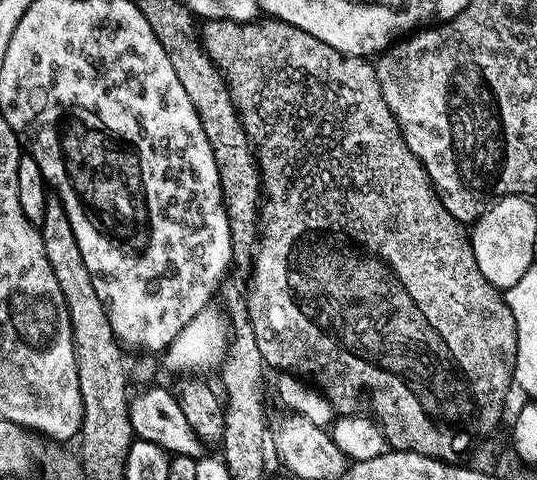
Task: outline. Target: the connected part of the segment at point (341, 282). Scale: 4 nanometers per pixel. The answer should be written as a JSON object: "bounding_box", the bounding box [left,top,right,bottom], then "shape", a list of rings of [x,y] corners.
{"bounding_box":[198,17,518,464],"shape":[[[265,17],[254,22],[214,18],[205,21],[198,33],[208,59],[216,65],[232,92],[232,103],[240,114],[260,168],[263,202],[258,210],[258,222],[262,229],[251,263],[252,287],[249,290],[247,288],[246,299],[254,340],[265,363],[271,369],[273,366],[276,370],[284,370],[280,372],[287,372],[301,380],[325,372],[352,390],[362,389],[372,401],[371,413],[391,449],[409,450],[455,464],[467,459],[477,445],[476,437],[490,433],[499,424],[500,413],[504,410],[504,397],[508,389],[513,389],[518,328],[514,324],[514,312],[510,312],[504,303],[503,293],[490,285],[486,276],[482,276],[478,260],[474,260],[469,227],[446,212],[426,168],[418,156],[410,152],[396,117],[390,112],[386,100],[382,100],[382,88],[378,88],[375,65],[368,58],[338,52],[338,48],[322,44],[322,40],[310,36],[310,32],[302,32],[302,28],[294,28],[276,18]]]}

